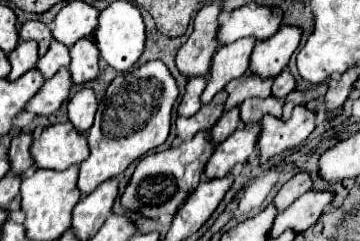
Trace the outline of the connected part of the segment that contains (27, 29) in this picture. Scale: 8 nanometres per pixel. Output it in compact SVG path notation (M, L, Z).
M30 20L30 22L24 22L20 26L20 40L34 40L34 42L38 42L40 54L44 54L44 52L48 52L50 42L54 38L52 38L52 30L44 22Z

